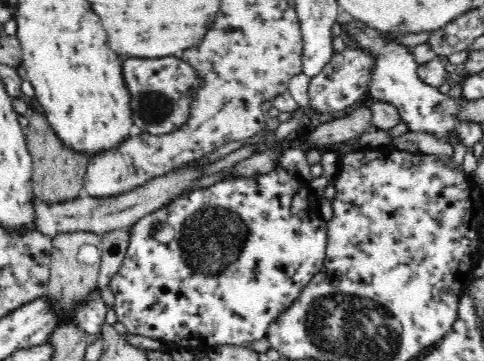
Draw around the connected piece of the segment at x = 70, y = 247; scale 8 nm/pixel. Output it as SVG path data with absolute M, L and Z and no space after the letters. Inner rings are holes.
M69 232L55 234L51 237L53 250L50 264L50 280L47 289L48 299L54 304L56 310L64 310L64 314L71 316L73 310L81 300L87 298L87 292L98 287L100 274L100 263L94 264L80 263L77 259L77 253L81 246L91 244L98 249L101 246L100 235L92 232Z

